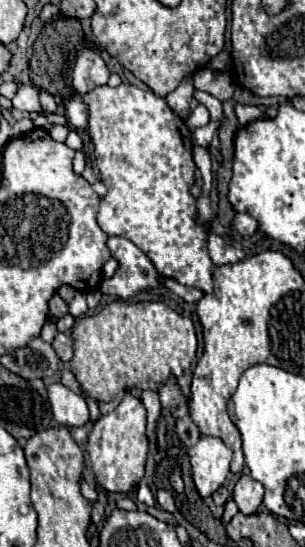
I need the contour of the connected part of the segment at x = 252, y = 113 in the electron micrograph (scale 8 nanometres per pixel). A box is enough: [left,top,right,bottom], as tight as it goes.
[235,105,263,125]

